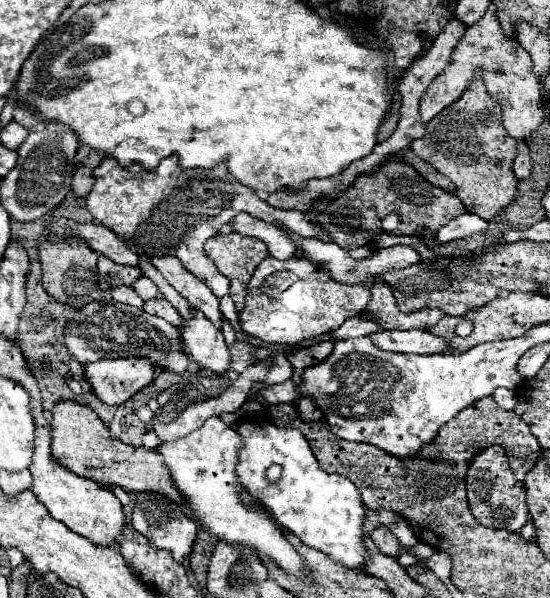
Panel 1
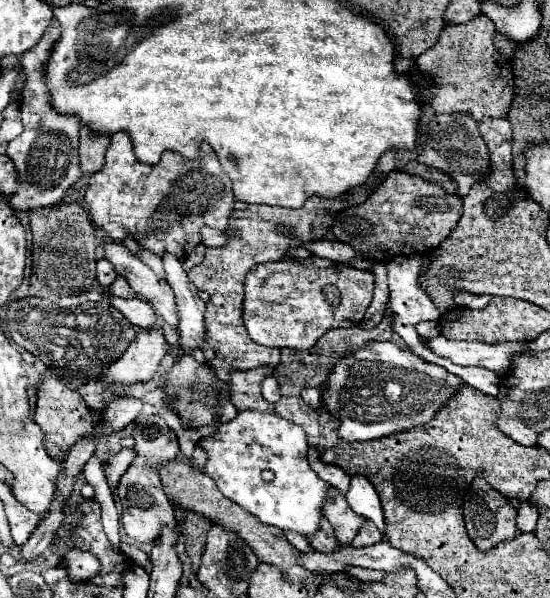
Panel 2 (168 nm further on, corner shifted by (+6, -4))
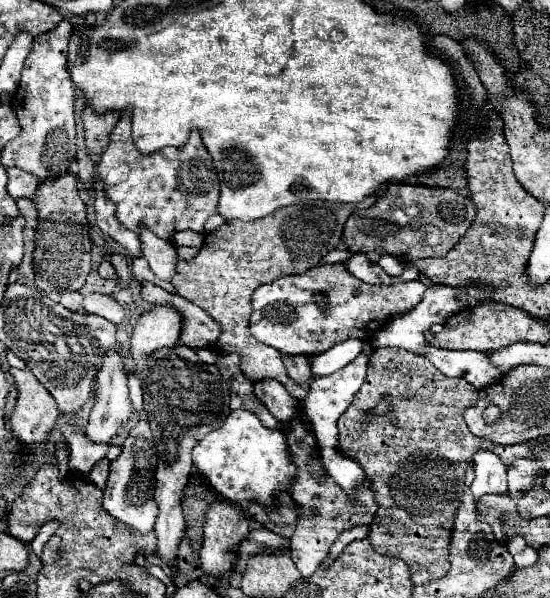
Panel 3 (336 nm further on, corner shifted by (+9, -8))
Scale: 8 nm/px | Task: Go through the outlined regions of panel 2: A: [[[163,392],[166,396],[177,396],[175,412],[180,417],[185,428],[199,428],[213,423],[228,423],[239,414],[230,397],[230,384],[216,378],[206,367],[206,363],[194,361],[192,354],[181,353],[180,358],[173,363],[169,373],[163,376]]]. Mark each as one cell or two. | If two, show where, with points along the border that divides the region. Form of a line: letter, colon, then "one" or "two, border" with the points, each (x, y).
A: one

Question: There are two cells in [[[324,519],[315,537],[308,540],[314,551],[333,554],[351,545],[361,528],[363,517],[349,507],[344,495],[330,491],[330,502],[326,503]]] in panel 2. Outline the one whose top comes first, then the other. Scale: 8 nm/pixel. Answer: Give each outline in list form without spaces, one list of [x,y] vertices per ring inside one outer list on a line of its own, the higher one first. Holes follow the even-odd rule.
[[[330,491],[330,502],[326,503],[324,516],[335,531],[335,535],[339,543],[343,545],[351,545],[354,537],[356,537],[359,528],[361,528],[363,517],[357,515],[349,507],[344,495],[340,495],[338,491]]]
[[[326,517],[322,519],[320,529],[315,537],[312,537],[308,542],[312,545],[314,551],[326,554],[337,553],[346,548],[346,545],[337,540],[333,526]]]

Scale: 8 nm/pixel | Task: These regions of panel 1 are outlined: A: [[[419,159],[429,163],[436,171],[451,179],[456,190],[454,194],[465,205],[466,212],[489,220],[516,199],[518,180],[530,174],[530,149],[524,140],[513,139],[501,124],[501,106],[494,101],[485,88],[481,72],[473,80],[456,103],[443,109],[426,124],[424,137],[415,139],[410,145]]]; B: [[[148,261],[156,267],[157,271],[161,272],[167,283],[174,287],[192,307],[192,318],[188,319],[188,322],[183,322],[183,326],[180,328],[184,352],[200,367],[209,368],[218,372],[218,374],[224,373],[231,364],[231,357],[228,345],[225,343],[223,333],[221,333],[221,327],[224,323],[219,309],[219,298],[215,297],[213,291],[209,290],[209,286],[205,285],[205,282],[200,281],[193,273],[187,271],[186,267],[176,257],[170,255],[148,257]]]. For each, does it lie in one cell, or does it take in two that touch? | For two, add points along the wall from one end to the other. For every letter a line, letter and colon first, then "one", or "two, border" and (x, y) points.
A: two, border (517, 141), (511, 169), (518, 179)
B: two, border (192, 308), (199, 309), (214, 325), (220, 328)

